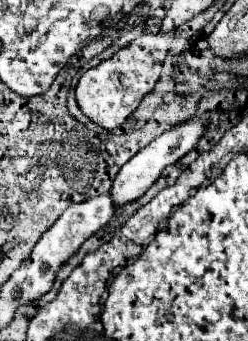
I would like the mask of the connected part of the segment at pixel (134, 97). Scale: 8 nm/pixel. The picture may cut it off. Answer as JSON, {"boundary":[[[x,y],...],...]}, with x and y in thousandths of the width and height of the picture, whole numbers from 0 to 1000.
{"boundary":[[[573,97],[516,138],[484,144],[435,179],[347,208],[306,255],[306,302],[323,326],[419,378],[484,372],[556,314],[573,284],[605,273],[645,226],[653,179],[677,150],[677,97]]]}

